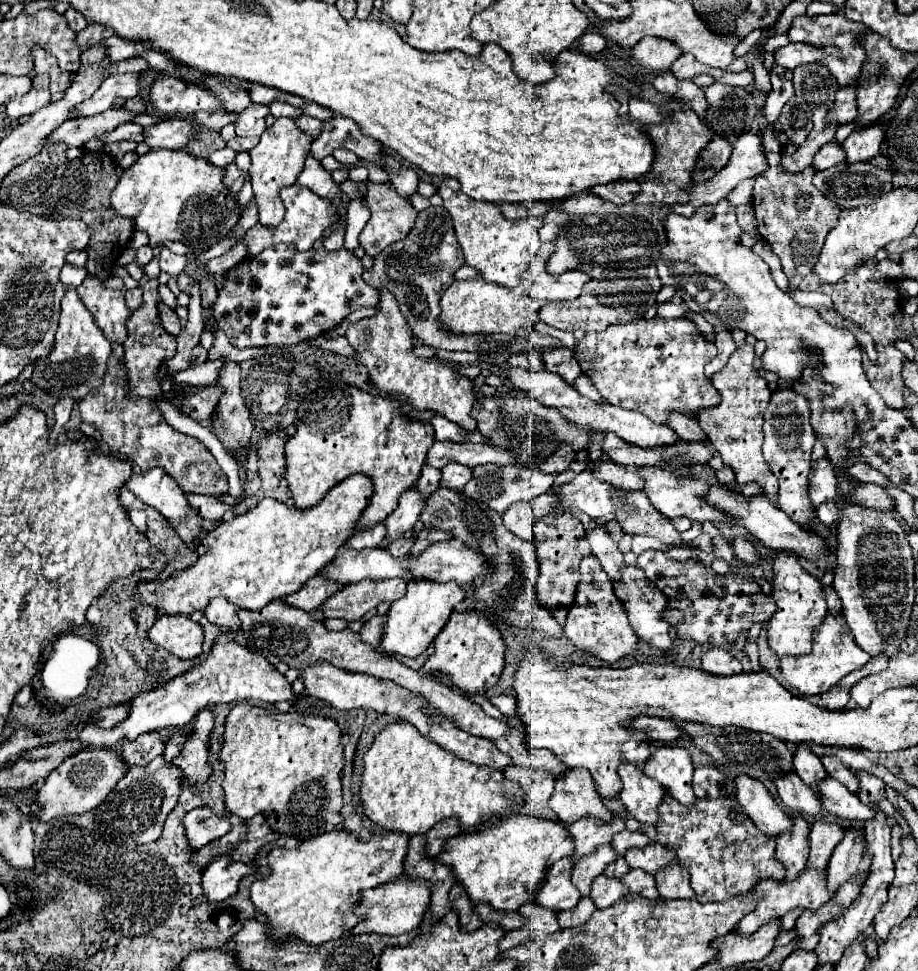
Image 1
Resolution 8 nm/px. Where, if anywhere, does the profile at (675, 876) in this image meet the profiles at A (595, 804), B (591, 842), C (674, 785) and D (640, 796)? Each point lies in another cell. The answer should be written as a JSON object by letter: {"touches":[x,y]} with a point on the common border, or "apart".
{"A":"apart","B":"apart","C":"apart","D":"apart"}

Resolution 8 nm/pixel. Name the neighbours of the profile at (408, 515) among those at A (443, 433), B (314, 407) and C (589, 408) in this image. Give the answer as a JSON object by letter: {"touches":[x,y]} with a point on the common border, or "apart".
{"A":"apart","B":{"touches":[397,503]},"C":"apart"}

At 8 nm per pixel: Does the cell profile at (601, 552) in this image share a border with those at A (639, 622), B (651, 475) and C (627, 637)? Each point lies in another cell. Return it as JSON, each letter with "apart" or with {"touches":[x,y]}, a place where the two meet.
{"A":{"touches":[620,575]},"B":"apart","C":{"touches":[603,568]}}

